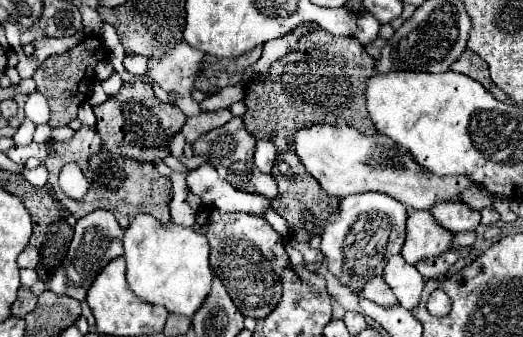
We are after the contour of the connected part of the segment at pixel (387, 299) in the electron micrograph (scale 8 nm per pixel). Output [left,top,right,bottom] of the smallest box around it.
[357,277,397,307]

